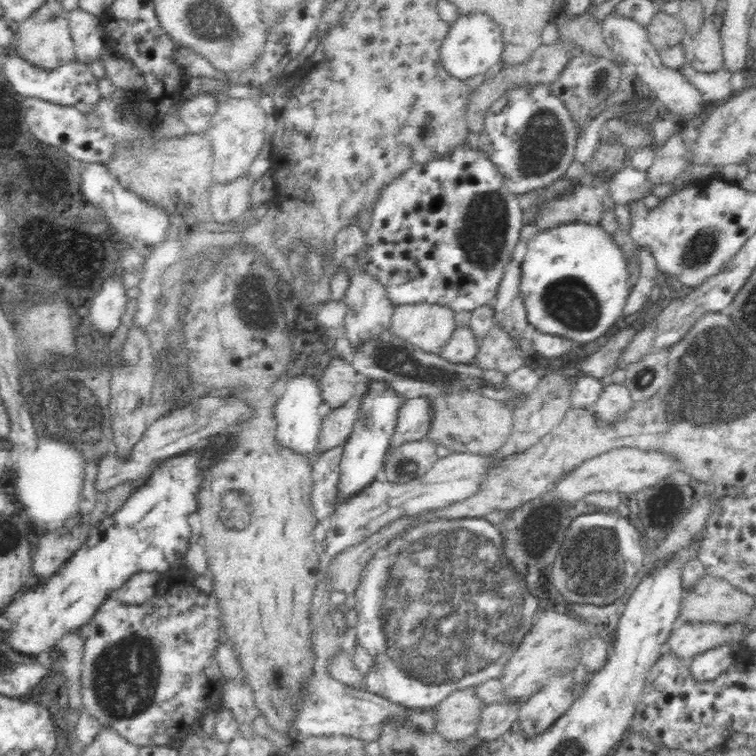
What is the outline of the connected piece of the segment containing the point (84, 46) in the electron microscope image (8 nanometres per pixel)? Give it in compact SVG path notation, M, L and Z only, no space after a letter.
M80 8L69 13L69 27L75 44L76 60L83 63L98 62L98 56L109 48L100 17Z

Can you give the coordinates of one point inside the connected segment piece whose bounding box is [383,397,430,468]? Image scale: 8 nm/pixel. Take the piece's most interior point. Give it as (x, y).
(413, 420)

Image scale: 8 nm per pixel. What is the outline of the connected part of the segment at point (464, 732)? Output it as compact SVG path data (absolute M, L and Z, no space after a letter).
M474 686L460 688L449 694L430 708L432 715L435 716L435 734L444 740L462 740L462 738L471 737L475 733L480 723L480 706L484 702L476 696L476 689Z

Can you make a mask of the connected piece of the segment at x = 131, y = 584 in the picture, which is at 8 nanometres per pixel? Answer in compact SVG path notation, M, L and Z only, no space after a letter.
M137 572L124 586L112 593L110 598L121 600L127 605L140 605L156 594L156 584L162 572Z

